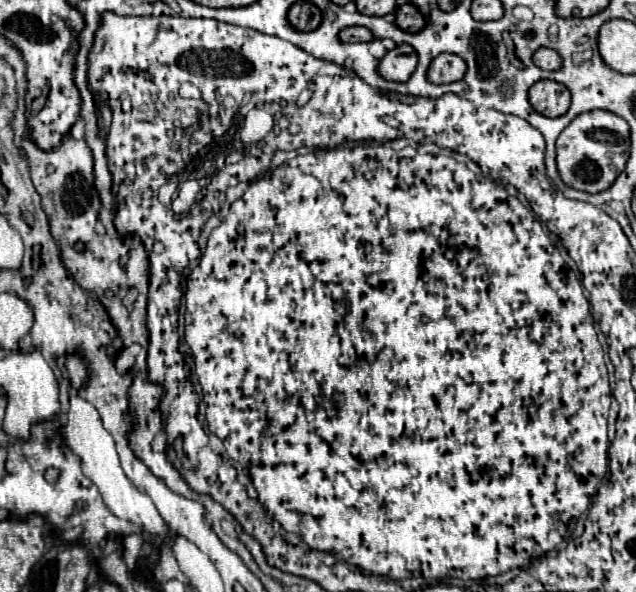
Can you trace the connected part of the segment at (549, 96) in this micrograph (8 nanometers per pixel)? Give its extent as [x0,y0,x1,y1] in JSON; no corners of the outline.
[528,79,570,117]

